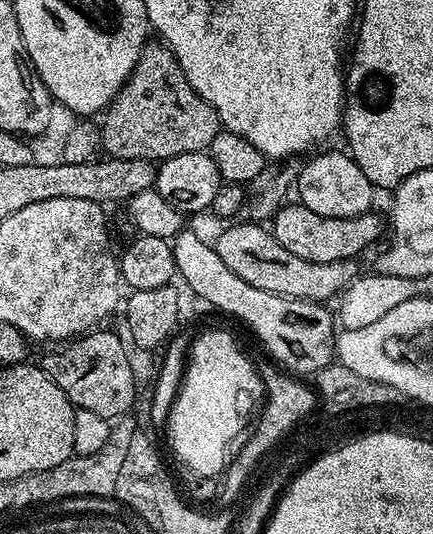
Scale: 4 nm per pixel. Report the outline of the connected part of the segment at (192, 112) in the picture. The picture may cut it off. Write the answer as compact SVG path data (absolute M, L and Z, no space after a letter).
M159 41L144 47L133 73L101 115L103 149L113 159L162 161L181 153L207 151L220 129L213 105L189 85L177 57Z

